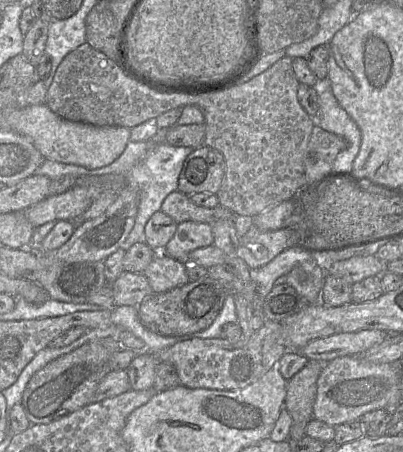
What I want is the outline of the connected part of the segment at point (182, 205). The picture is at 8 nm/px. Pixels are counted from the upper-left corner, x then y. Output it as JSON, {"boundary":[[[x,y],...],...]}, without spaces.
{"boundary":[[[179,191],[170,193],[164,199],[160,211],[178,224],[192,221],[207,223],[212,226],[212,224],[222,219],[232,219],[234,221],[235,216],[232,211],[220,205],[215,208],[198,206],[191,201],[189,196]]]}

